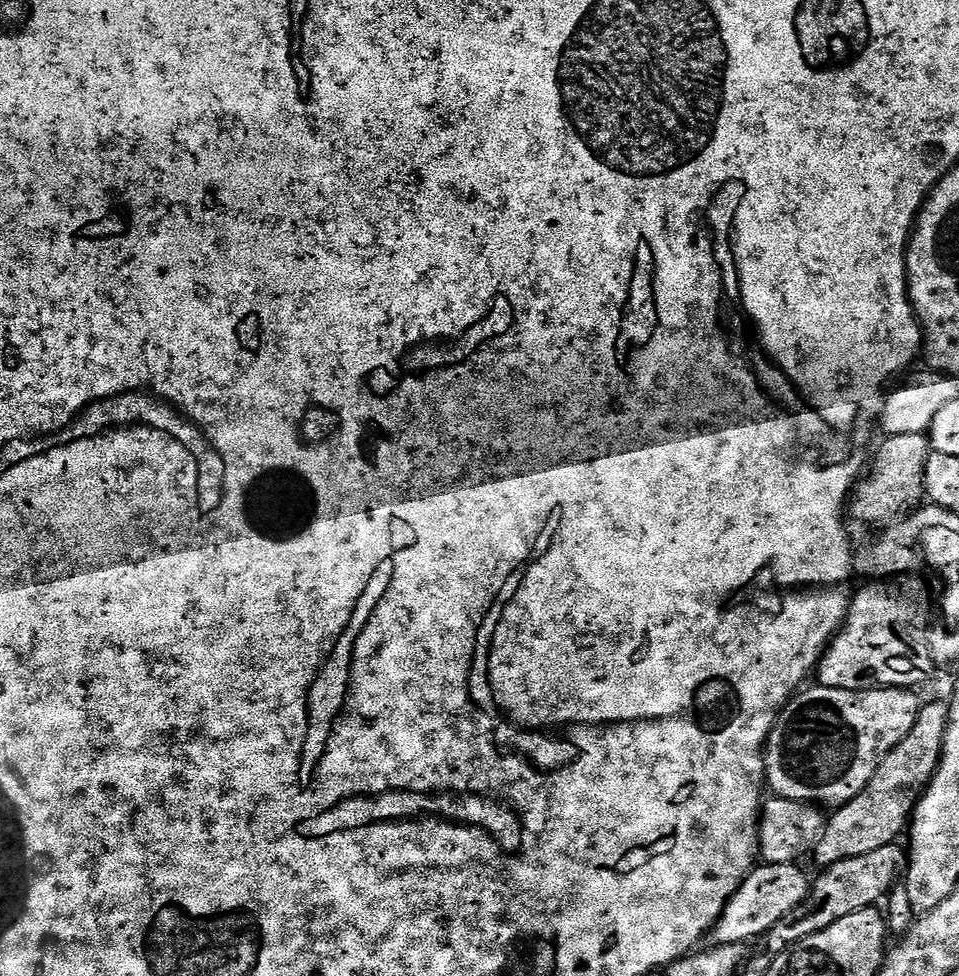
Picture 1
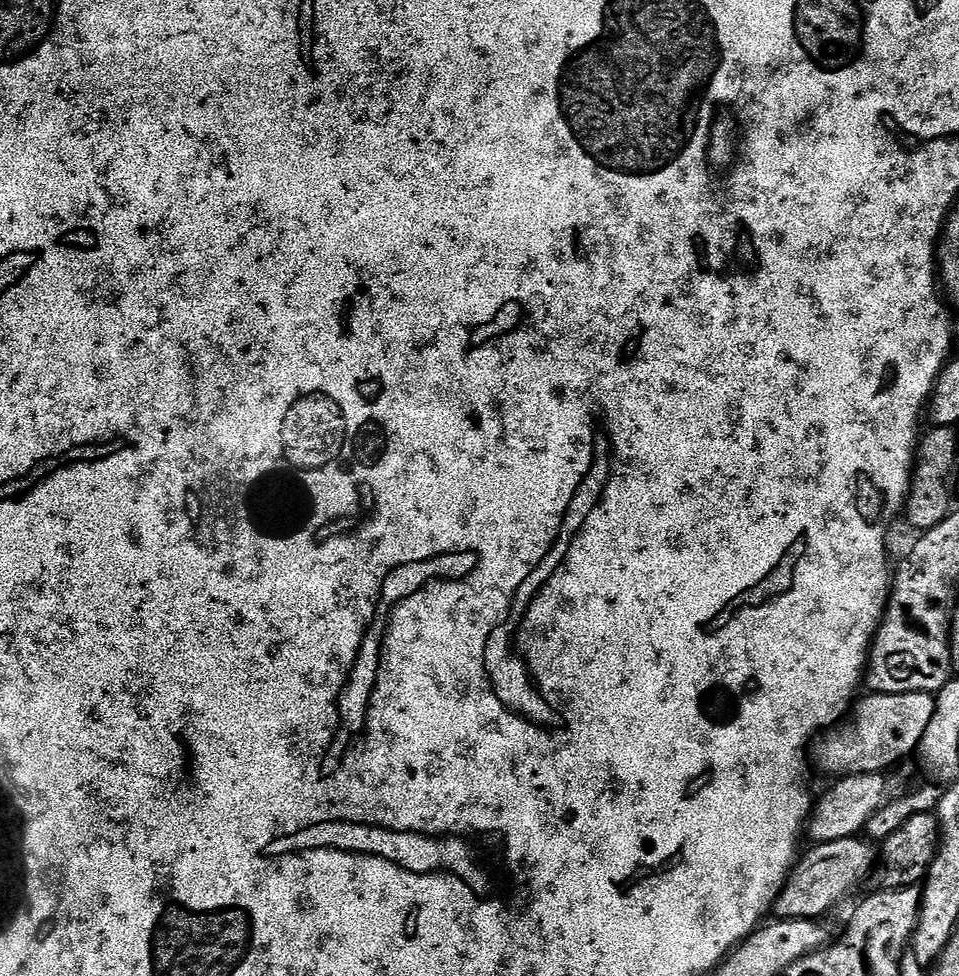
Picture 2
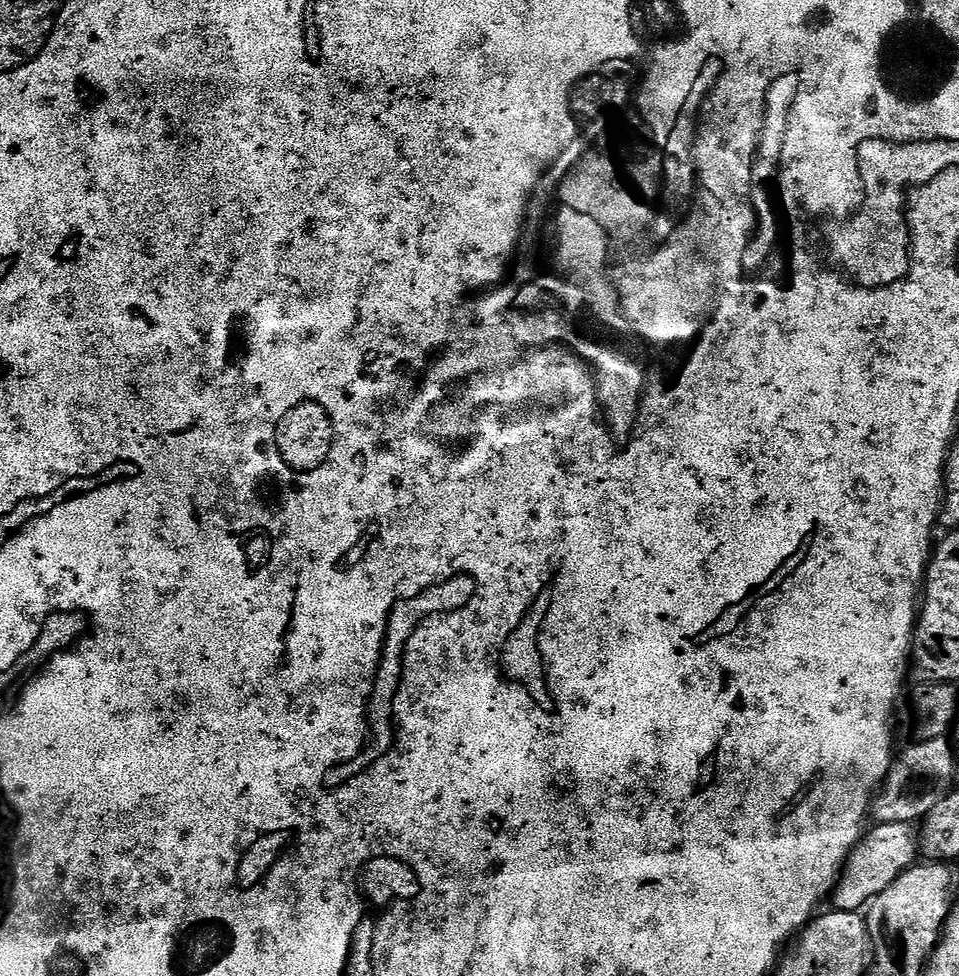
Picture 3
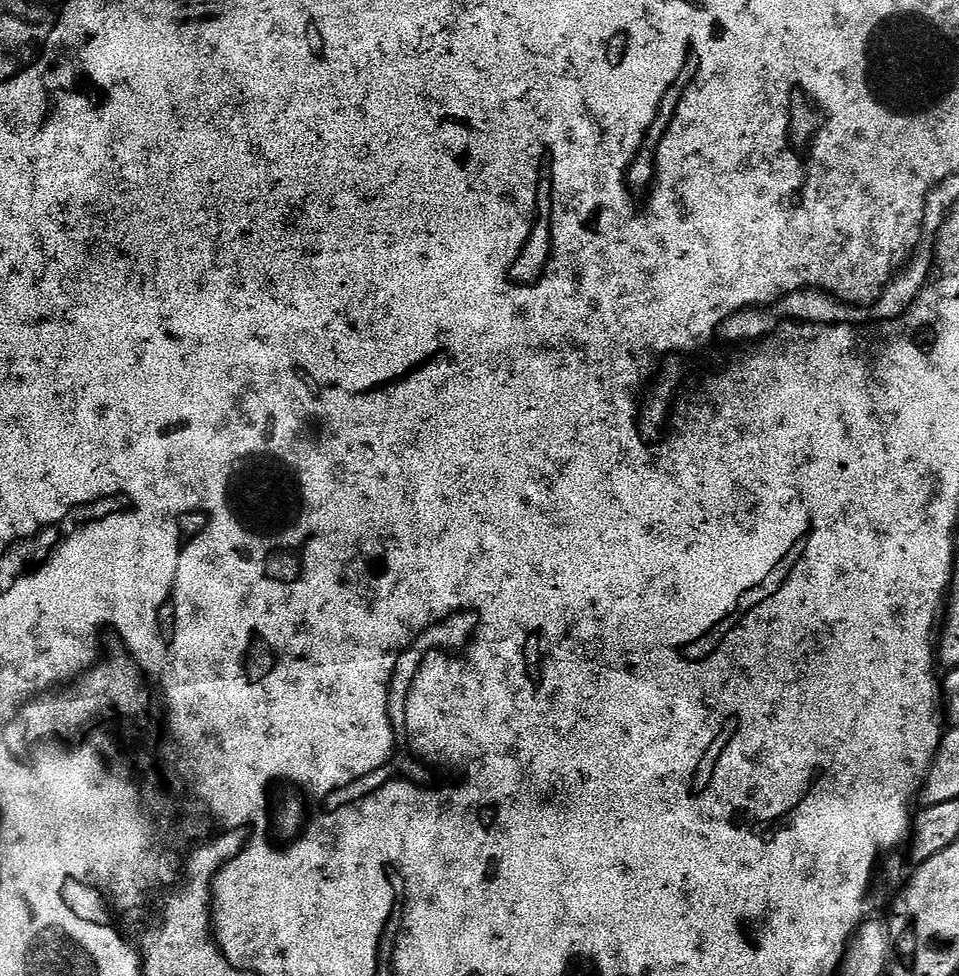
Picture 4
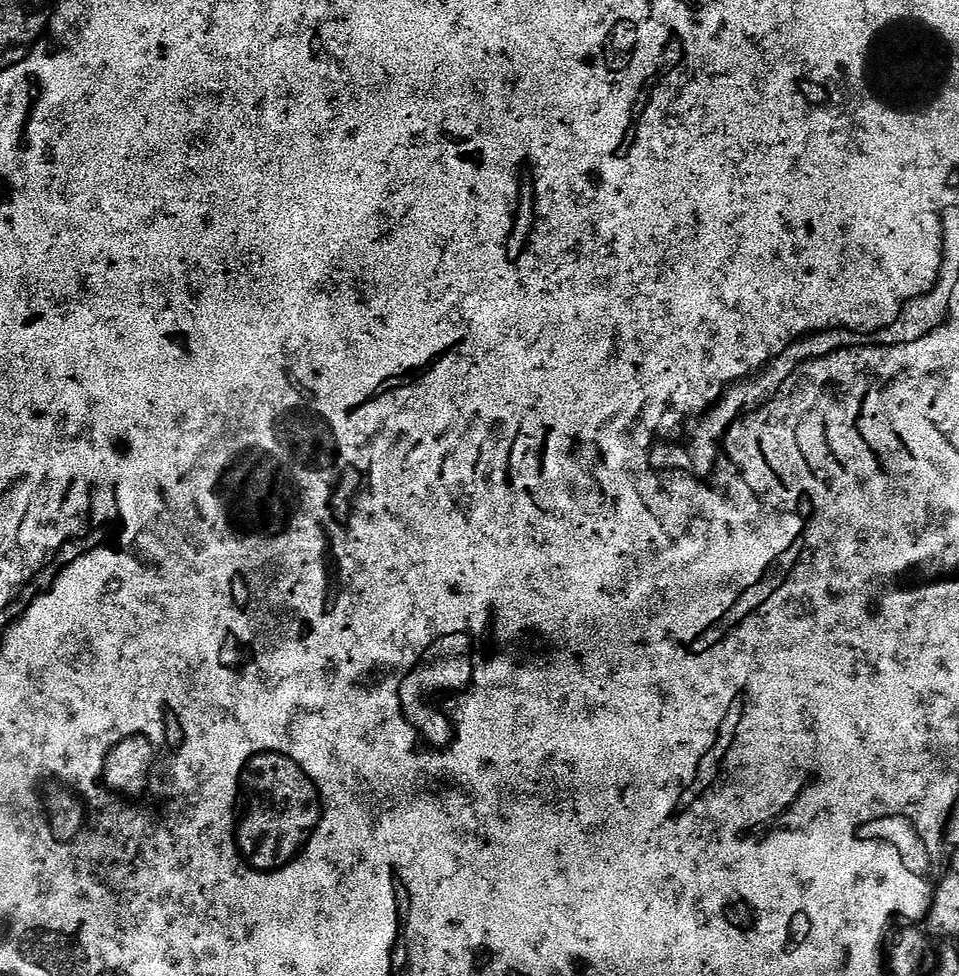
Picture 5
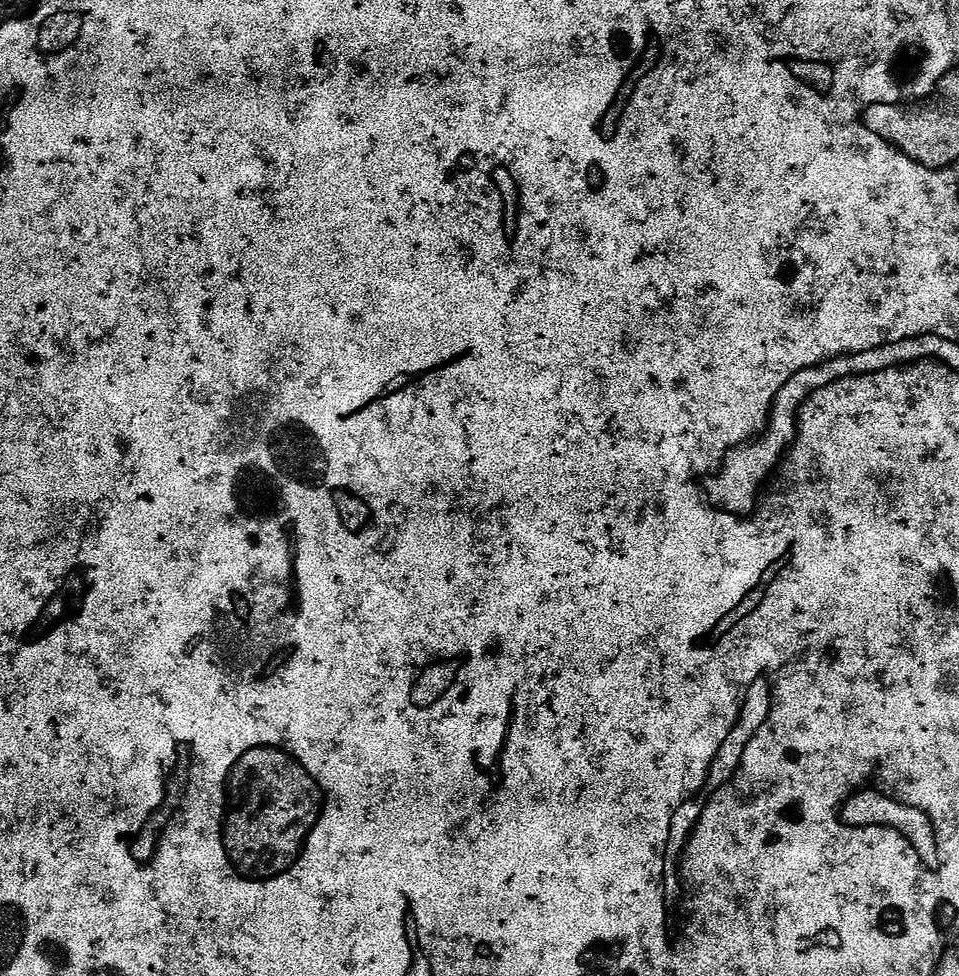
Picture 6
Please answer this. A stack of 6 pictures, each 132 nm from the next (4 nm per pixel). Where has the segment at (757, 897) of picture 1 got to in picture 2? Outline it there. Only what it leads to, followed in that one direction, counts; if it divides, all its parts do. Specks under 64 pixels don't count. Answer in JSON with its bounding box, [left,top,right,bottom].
[774,836,878,920]

